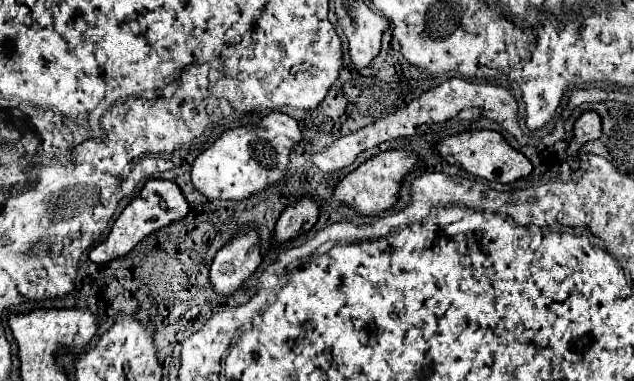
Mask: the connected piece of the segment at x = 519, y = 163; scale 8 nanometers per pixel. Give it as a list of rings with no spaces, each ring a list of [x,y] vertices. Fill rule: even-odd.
[[[472,131],[472,133],[460,133],[454,137],[446,137],[438,143],[438,151],[448,163],[458,165],[466,169],[468,173],[488,179],[488,181],[514,183],[532,173],[532,163],[522,153],[512,149],[506,143],[506,139],[496,131]]]

